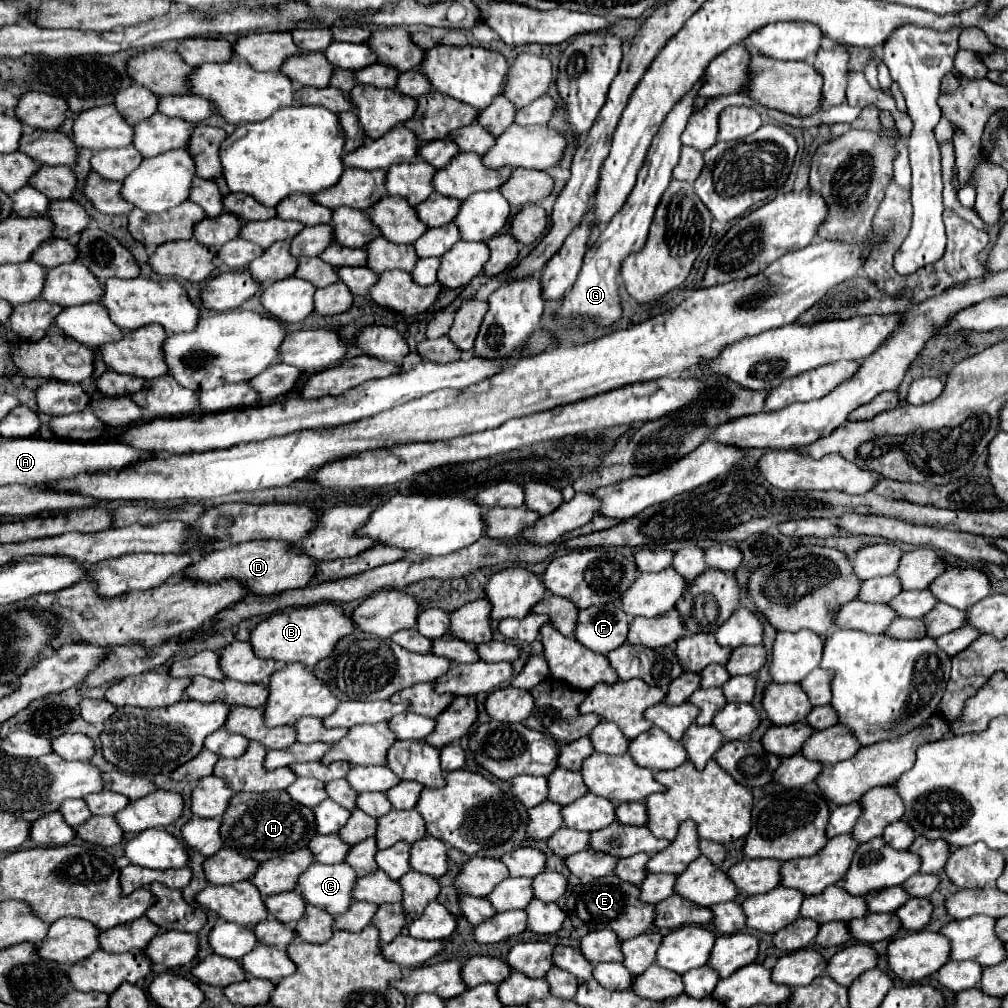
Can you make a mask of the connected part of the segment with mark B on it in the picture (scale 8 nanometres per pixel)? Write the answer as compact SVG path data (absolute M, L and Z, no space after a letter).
M320 602L302 608L288 608L284 612L276 612L270 618L262 620L252 632L250 644L254 644L254 650L260 658L272 658L284 664L304 662L312 670L316 662L328 658L334 646L354 630L356 624L352 622L350 616L346 616L346 612L340 606L330 602Z

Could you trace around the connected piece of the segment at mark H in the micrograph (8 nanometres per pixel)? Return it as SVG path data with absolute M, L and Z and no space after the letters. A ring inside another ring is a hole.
M286 790L264 794L238 792L224 812L222 838L226 848L240 850L258 862L264 862L298 848L306 848L308 842L316 836L316 820L312 814L312 808L294 802Z

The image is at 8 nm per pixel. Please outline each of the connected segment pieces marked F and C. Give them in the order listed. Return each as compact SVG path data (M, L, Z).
M590 606L580 610L576 638L580 644L588 646L598 654L608 654L610 650L622 646L628 636L630 616L618 606Z
M312 864L298 882L300 894L306 898L308 904L328 910L332 916L344 914L354 896L354 884L358 876L356 870L346 864Z

